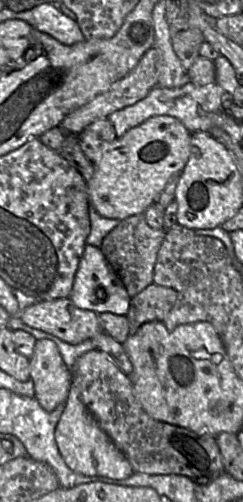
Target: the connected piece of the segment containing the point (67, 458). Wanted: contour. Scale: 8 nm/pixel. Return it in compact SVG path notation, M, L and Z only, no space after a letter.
M75 377L72 379L64 410L54 432L58 450L66 465L85 476L105 476L114 480L128 478L134 473L129 461L84 406L79 393L79 378Z

